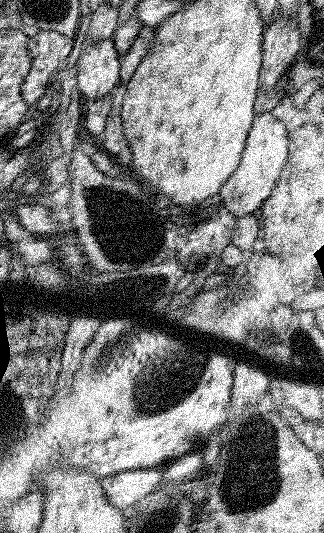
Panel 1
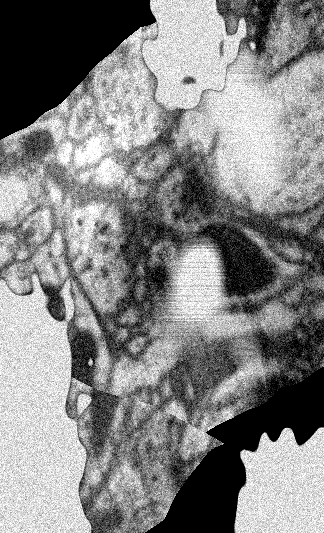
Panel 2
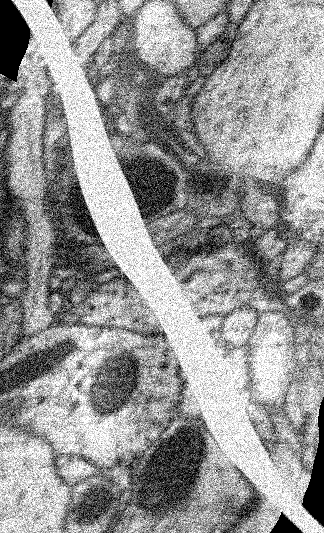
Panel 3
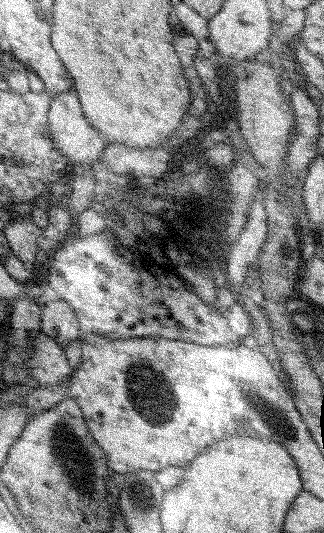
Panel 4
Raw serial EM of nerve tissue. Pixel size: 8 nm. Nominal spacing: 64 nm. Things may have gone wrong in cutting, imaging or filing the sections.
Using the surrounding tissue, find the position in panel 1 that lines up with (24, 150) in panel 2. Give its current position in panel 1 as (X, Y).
(303, 352)

